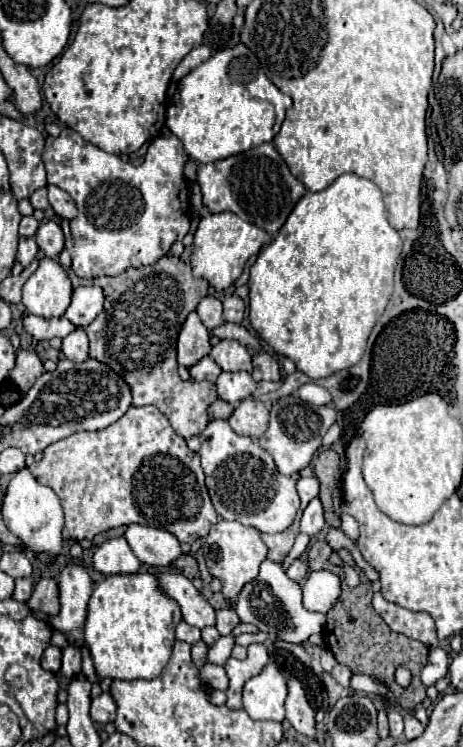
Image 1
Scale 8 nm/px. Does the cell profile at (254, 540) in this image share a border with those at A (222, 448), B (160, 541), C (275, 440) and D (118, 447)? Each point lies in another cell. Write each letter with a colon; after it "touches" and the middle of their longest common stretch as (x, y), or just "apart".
A: touches (242, 523)
B: apart
C: apart
D: touches (211, 527)

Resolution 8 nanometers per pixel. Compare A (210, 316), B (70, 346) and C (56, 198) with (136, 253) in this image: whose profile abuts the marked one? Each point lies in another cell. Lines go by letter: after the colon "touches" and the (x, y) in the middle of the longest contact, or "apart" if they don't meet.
A: apart
B: apart
C: touches (70, 197)

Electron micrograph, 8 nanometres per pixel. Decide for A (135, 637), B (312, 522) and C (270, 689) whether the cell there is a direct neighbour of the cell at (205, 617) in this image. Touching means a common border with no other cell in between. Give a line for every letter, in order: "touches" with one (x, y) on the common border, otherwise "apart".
A: touches (169, 597)
B: apart
C: apart

